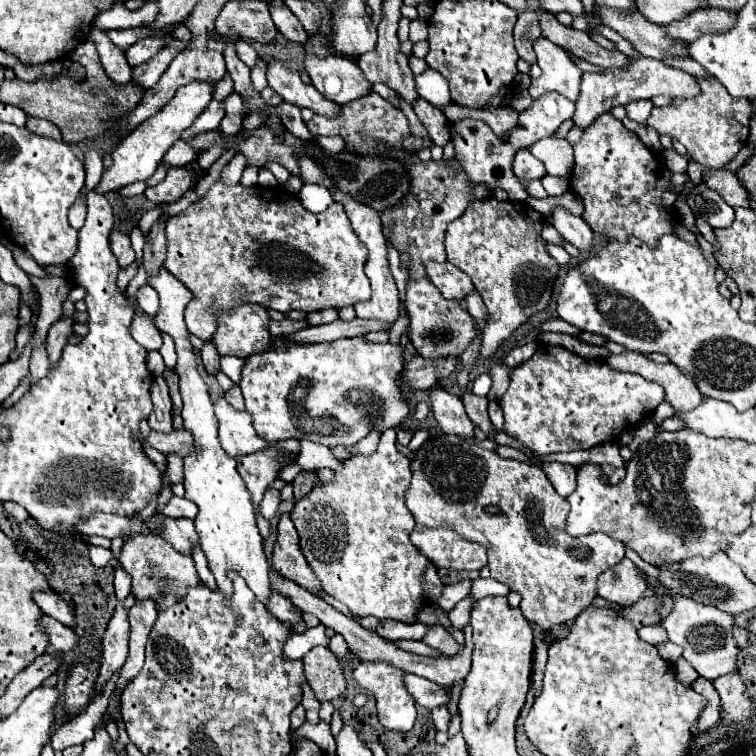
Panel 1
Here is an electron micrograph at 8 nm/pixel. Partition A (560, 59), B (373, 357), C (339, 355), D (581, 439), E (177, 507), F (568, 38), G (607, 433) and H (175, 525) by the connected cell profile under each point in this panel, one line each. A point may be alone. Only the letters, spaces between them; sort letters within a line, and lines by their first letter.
A
B C
D G
E
F
H

